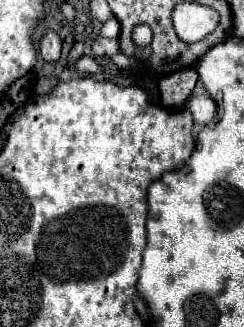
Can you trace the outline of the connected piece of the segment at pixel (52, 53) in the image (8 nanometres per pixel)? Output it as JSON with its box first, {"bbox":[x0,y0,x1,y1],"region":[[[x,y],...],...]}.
{"bbox":[39,29,61,61],"region":[[[47,29],[41,35],[39,51],[41,51],[41,57],[45,61],[57,61],[59,59],[59,55],[61,55],[61,39],[59,39],[59,35],[53,29]]]}

